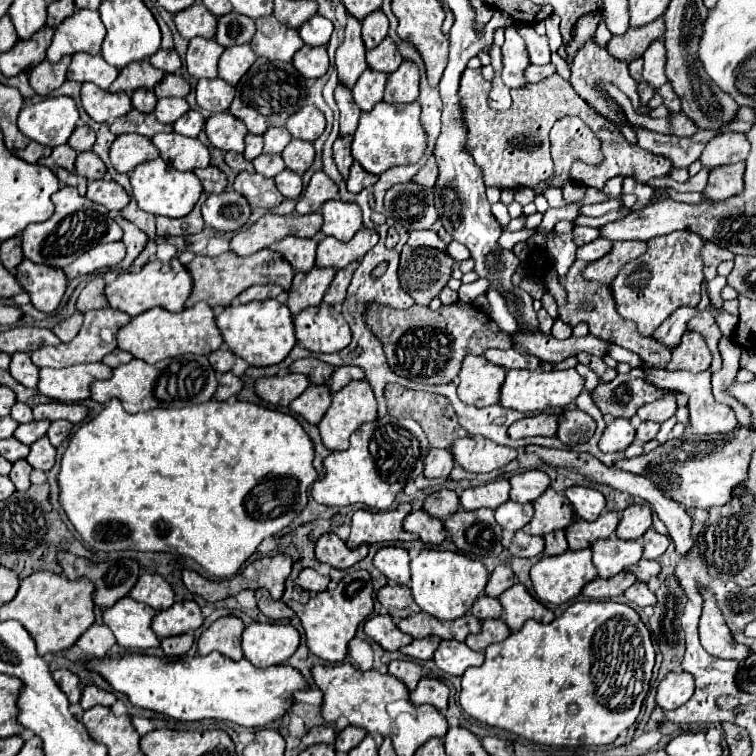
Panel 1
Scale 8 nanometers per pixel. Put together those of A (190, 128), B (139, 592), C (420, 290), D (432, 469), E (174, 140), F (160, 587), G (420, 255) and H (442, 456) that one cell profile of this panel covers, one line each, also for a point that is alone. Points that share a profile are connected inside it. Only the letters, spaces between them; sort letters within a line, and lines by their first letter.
A
B F
C G
D H
E

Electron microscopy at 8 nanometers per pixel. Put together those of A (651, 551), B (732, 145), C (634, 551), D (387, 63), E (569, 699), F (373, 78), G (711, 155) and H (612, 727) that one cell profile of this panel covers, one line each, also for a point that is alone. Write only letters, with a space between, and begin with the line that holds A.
A
B G
C
D
E H
F

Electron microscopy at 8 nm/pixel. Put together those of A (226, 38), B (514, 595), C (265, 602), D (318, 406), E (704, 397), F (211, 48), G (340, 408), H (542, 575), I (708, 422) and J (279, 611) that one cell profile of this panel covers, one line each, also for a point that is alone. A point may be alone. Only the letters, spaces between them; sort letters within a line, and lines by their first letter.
A
B
C J
D
E I
F
G
H

